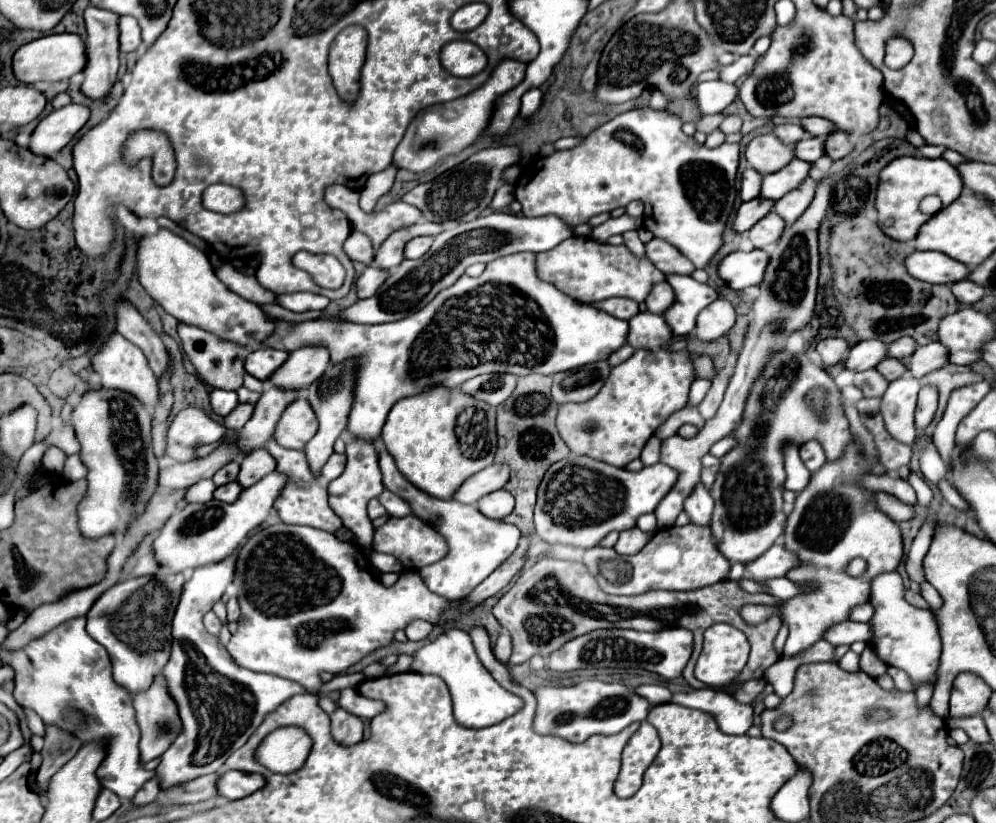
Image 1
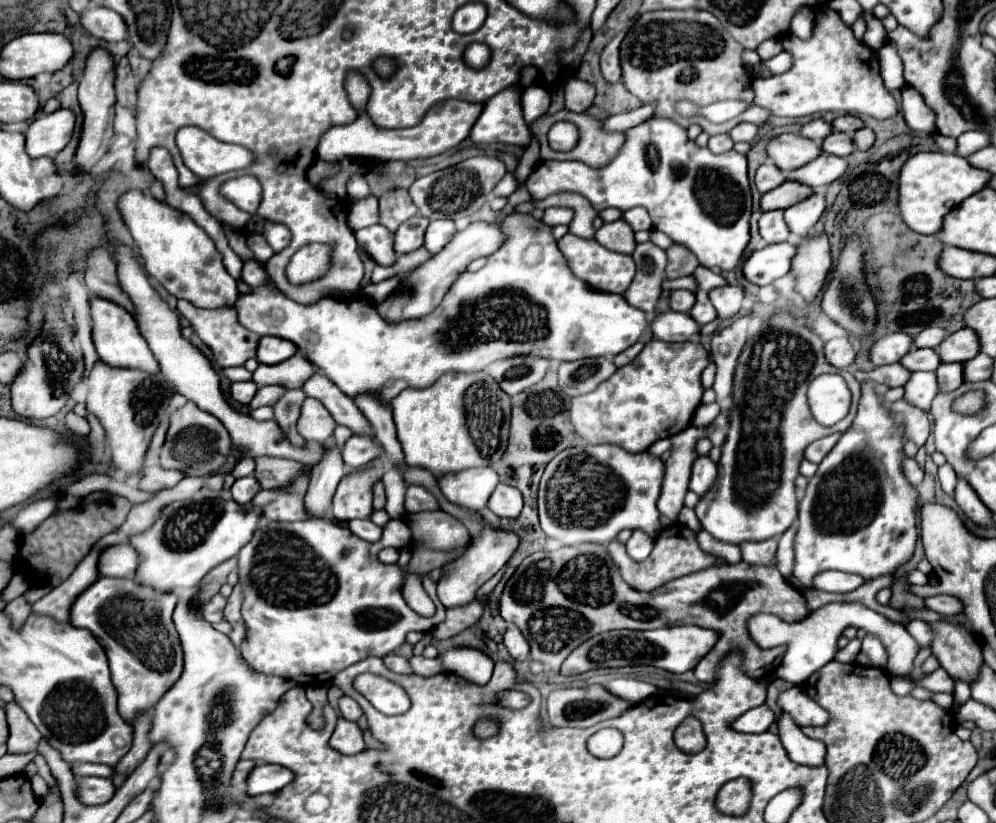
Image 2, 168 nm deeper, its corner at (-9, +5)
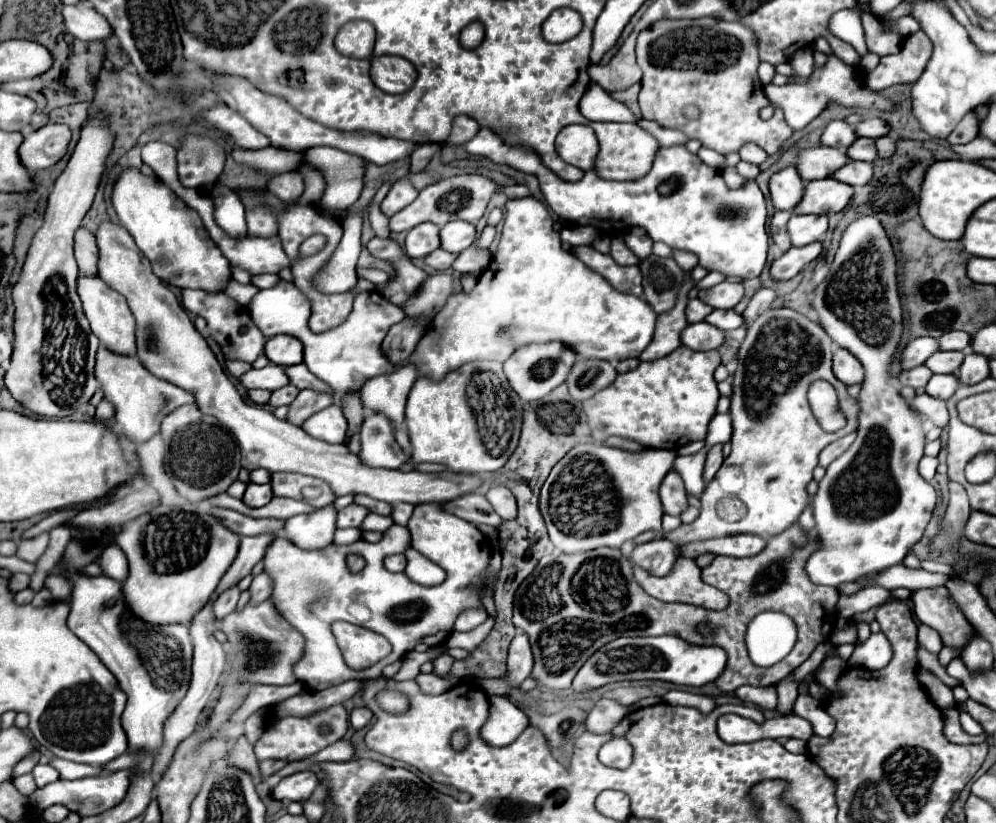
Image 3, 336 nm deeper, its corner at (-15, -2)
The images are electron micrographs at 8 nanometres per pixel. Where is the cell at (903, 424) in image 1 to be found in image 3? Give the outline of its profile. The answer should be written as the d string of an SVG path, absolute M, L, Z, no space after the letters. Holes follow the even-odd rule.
M947 373L947 375L933 375L931 381L927 383L927 393L931 393L933 397L943 397L949 399L959 387L959 379L955 373Z

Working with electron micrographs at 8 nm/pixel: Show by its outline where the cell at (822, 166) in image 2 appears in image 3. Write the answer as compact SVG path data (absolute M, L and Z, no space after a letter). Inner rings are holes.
M851 161L843 169L839 169L839 173L835 173L837 181L845 181L847 185L853 187L867 185L871 177L873 177L873 163L867 161Z

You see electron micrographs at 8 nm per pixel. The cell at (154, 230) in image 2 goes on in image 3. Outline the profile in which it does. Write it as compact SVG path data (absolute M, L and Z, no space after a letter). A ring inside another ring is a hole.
M127 167L119 173L111 203L119 215L121 225L133 235L137 247L151 261L153 273L177 287L207 289L211 293L223 291L231 277L231 265L211 241L201 217L183 203L159 177L143 175L135 167Z

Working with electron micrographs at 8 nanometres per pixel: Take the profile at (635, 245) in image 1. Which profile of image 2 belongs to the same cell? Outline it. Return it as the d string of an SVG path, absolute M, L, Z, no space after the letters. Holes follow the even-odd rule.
M643 242L637 244L633 252L633 260L639 266L637 276L633 278L631 286L623 292L623 298L633 308L651 314L661 294L661 280L665 278L667 256L665 250L661 250L653 242Z

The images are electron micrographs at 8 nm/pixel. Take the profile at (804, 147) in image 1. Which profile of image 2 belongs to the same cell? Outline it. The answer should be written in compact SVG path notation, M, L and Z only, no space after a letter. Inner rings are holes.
M835 130L821 142L821 150L825 154L833 154L833 156L849 156L855 150L855 146L853 146L851 134Z

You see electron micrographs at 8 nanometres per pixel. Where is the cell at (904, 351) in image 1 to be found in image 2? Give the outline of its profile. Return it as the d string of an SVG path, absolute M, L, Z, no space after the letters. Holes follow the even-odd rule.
M925 328L925 330L921 330L921 332L913 338L913 344L915 344L915 348L935 348L935 346L939 346L939 344L945 340L945 336L947 336L945 330Z

